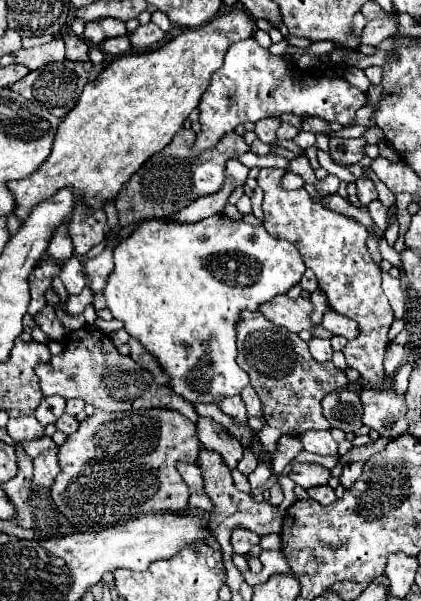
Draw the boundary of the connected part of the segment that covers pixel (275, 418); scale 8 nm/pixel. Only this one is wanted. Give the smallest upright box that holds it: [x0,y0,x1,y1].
[235,310,351,436]

